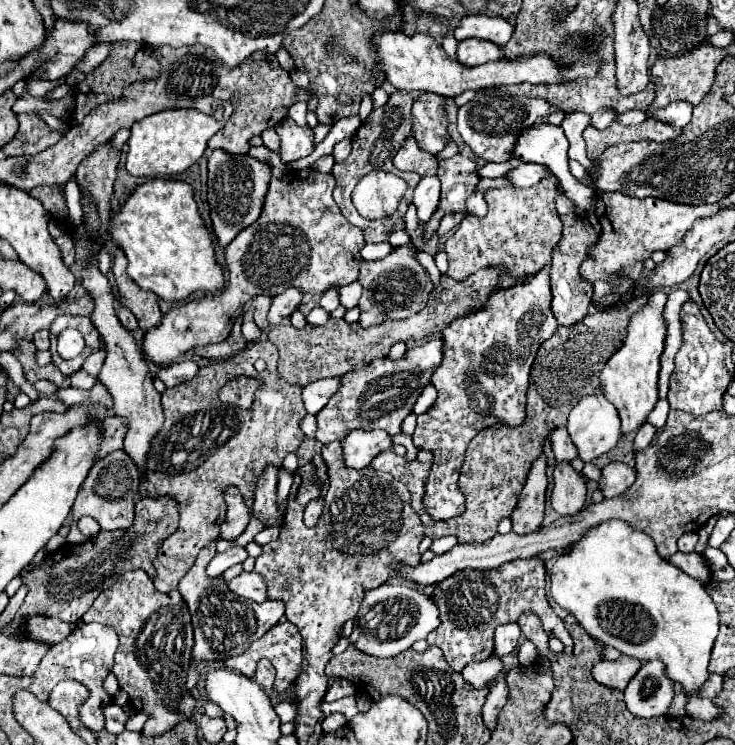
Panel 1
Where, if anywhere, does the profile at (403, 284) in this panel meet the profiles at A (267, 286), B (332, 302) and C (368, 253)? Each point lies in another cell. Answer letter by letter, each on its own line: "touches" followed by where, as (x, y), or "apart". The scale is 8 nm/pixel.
A: touches (358, 270)
B: apart
C: touches (379, 258)

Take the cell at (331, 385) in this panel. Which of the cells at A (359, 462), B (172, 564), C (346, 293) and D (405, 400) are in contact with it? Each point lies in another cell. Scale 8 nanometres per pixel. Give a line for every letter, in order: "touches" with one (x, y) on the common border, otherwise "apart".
A: apart
B: touches (302, 401)
C: apart
D: touches (331, 396)

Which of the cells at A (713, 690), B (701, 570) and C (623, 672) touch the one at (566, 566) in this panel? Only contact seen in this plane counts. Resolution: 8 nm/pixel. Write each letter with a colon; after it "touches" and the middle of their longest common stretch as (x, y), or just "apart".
A: touches (702, 687)
B: touches (686, 572)
C: touches (631, 656)

